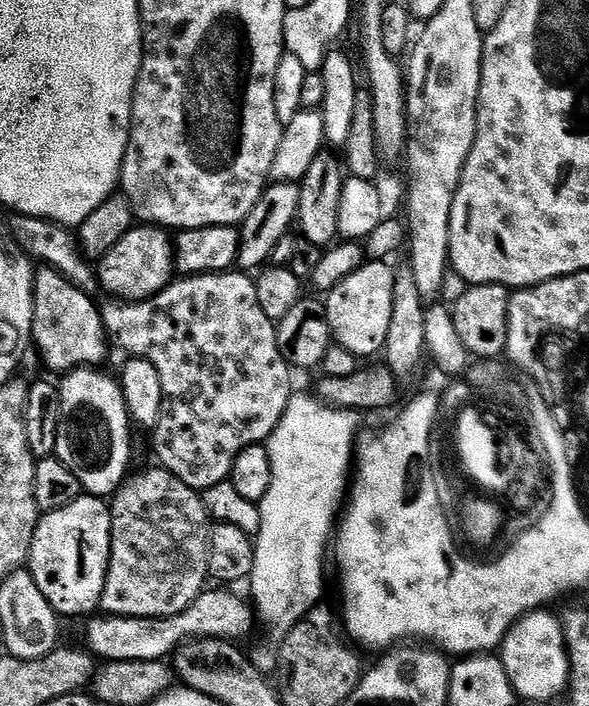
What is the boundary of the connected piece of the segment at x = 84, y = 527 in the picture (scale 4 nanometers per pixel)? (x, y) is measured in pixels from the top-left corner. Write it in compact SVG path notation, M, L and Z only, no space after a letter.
M80 494L68 505L41 515L31 542L28 571L57 615L88 616L98 610L108 586L111 545L112 513L101 497Z

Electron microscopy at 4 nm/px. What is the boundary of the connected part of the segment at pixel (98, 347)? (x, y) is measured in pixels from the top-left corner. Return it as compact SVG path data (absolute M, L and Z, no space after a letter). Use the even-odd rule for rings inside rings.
M74 284L71 288L32 286L30 329L45 366L67 374L81 368L98 366L106 354L108 340L104 326L90 324L90 300ZM61 358L64 358L64 362Z

